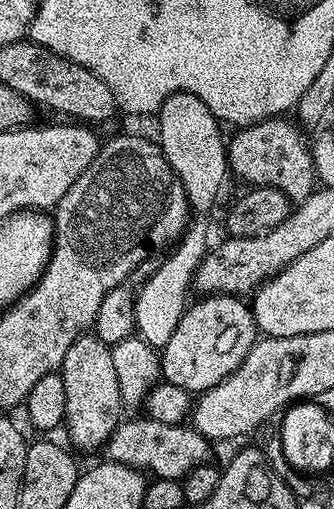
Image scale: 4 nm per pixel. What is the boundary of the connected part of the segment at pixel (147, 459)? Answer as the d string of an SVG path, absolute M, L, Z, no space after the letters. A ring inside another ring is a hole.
M147 415L139 416L133 421L121 420L116 426L106 446L107 460L128 465L131 469L147 471L153 478L165 477L180 481L194 467L205 464L211 458L208 456L214 449L213 442L196 429L184 423L178 425L158 423Z

